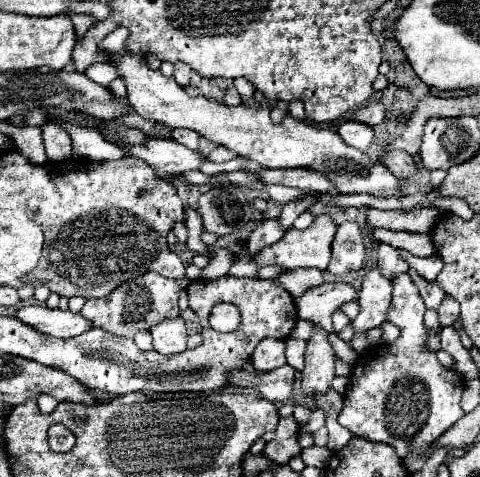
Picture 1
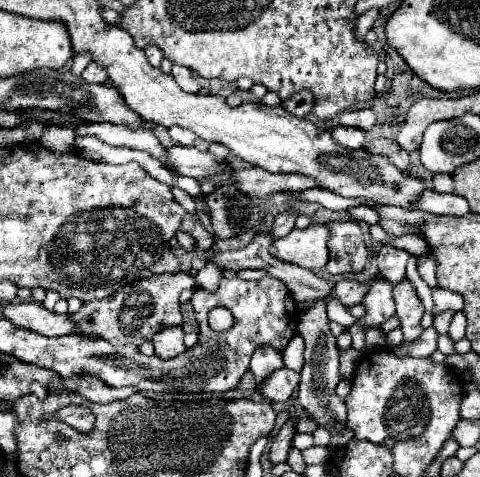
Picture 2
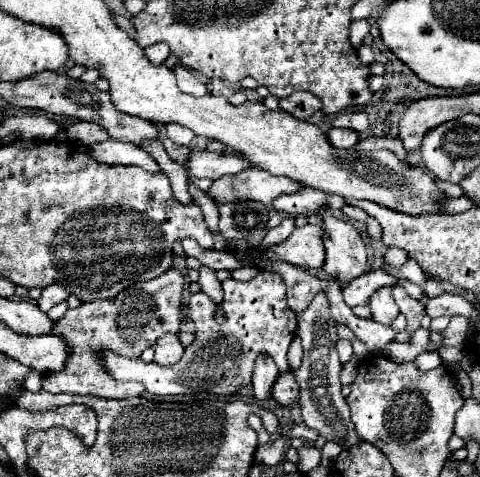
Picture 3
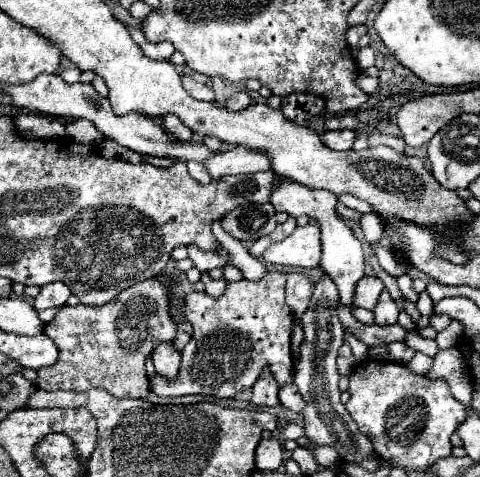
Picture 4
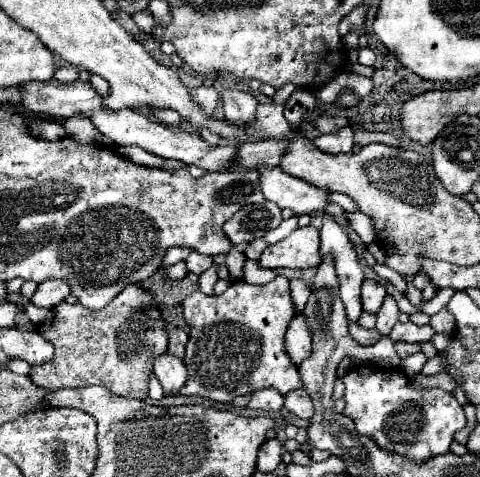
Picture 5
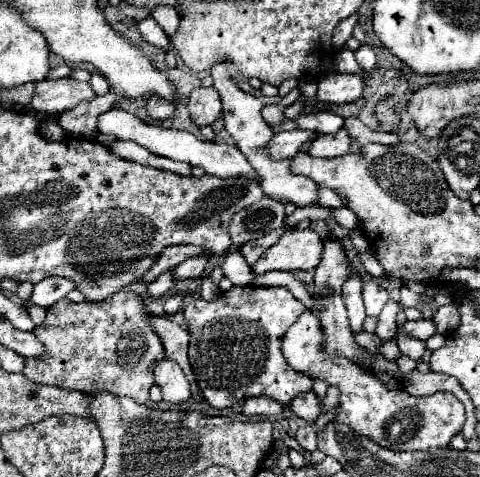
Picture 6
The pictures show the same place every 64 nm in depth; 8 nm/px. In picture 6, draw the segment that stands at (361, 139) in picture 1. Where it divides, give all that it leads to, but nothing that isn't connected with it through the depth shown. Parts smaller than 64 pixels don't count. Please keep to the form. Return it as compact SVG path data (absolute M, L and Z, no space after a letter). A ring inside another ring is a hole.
M340 128L334 134L324 134L320 140L314 140L310 146L312 156L322 156L322 158L334 158L334 156L344 156L350 152L352 138L346 128Z

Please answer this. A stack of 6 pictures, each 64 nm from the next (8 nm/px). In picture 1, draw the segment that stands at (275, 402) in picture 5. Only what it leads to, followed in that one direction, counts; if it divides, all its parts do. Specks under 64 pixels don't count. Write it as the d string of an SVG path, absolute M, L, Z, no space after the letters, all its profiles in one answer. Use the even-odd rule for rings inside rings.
M264 338L256 346L252 354L252 362L254 362L254 368L260 372L268 372L268 370L284 366L286 364L286 340Z

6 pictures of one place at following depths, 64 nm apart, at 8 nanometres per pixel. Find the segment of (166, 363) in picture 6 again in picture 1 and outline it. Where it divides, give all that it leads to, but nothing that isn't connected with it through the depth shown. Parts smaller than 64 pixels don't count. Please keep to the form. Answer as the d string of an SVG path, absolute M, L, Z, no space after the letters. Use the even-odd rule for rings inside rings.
M182 316L178 320L164 320L152 328L152 338L154 338L154 350L166 356L180 354L186 350L186 322Z

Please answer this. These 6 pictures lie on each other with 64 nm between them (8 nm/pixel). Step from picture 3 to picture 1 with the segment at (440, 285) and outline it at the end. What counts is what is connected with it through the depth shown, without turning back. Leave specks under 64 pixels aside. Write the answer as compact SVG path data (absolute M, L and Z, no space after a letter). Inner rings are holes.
M398 250L400 256L408 262L410 268L414 268L422 278L426 280L434 280L440 274L440 268L444 266L444 262L440 260L440 256L428 256L428 258L416 258L412 254L408 254L406 250Z

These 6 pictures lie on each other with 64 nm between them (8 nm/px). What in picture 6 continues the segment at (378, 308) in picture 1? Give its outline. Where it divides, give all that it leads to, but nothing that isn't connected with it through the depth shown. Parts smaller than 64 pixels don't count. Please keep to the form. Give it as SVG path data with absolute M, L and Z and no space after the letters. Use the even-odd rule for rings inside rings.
M388 300L388 304L382 308L382 312L378 316L378 328L376 328L376 334L380 336L380 340L392 340L394 338L398 310L400 310L400 306L394 300Z

